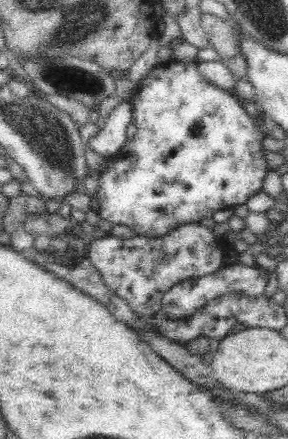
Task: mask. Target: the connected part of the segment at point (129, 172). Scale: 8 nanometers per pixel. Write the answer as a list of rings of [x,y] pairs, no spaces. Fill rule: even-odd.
[[[169,60],[167,63],[160,63],[135,87],[135,93],[131,96],[127,107],[130,108],[130,115],[132,123],[136,126],[136,133],[131,140],[124,143],[122,149],[110,157],[111,161],[107,164],[107,169],[104,169],[99,175],[99,187],[96,195],[100,219],[110,220],[114,224],[126,224],[126,226],[134,230],[136,235],[158,238],[166,236],[168,232],[172,232],[182,224],[200,222],[203,219],[211,218],[217,211],[235,208],[239,204],[244,204],[250,196],[262,191],[264,178],[266,178],[270,170],[268,162],[264,158],[265,149],[262,147],[262,140],[265,138],[264,133],[262,133],[262,117],[252,117],[244,109],[242,101],[236,97],[236,94],[208,82],[200,74],[200,66],[196,62],[184,64],[184,62],[177,60]]]

